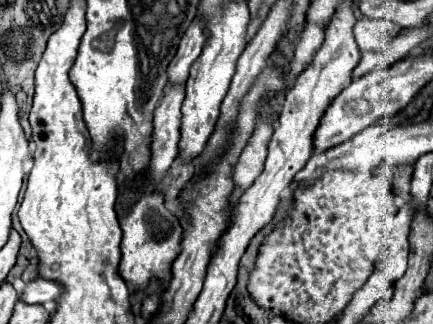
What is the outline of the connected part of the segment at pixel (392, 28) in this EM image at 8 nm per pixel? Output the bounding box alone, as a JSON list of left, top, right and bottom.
[354,18,402,52]

